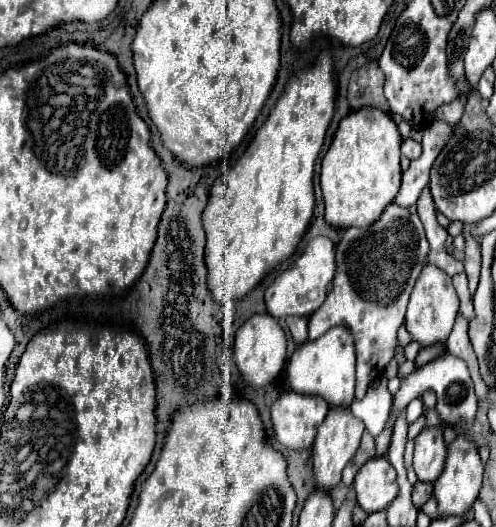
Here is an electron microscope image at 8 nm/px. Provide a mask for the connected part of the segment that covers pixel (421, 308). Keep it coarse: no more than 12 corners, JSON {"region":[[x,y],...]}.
{"region":[[426,264],[406,312],[410,338],[444,344],[458,314],[452,278]]}

